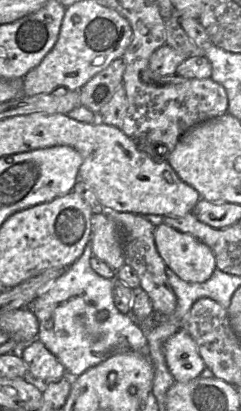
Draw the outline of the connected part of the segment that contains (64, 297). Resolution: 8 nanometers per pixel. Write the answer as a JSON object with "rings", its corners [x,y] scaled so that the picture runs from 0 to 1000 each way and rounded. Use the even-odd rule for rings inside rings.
{"rings":[[[369,586],[336,623],[274,662],[104,747],[158,776],[149,825],[261,886],[274,910],[299,920],[485,861],[556,854],[610,866],[606,805],[544,764],[510,764],[481,749],[469,732],[469,679],[432,676],[378,652],[382,623]],[[419,754],[448,757],[432,781],[411,781],[398,771]]]}

